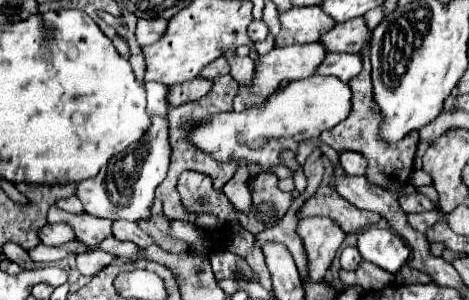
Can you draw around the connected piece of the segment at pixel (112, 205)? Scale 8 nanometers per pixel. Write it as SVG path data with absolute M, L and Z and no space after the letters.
M147 82L145 90L147 90L147 112L149 112L149 118L151 118L151 126L145 132L145 136L141 136L141 140L137 144L133 144L133 148L131 148L133 154L135 154L137 166L139 166L137 178L133 180L133 184L129 188L115 188L115 178L119 178L119 176L115 176L115 174L109 176L111 170L108 170L105 166L97 176L77 182L75 196L81 200L85 212L91 214L91 216L109 218L109 220L133 220L133 222L149 218L149 208L155 200L153 192L155 192L157 184L161 184L165 180L165 174L167 174L167 168L169 168L169 158L171 158L169 120L167 120L171 106L167 102L167 98L169 98L167 86L161 86L157 82Z

